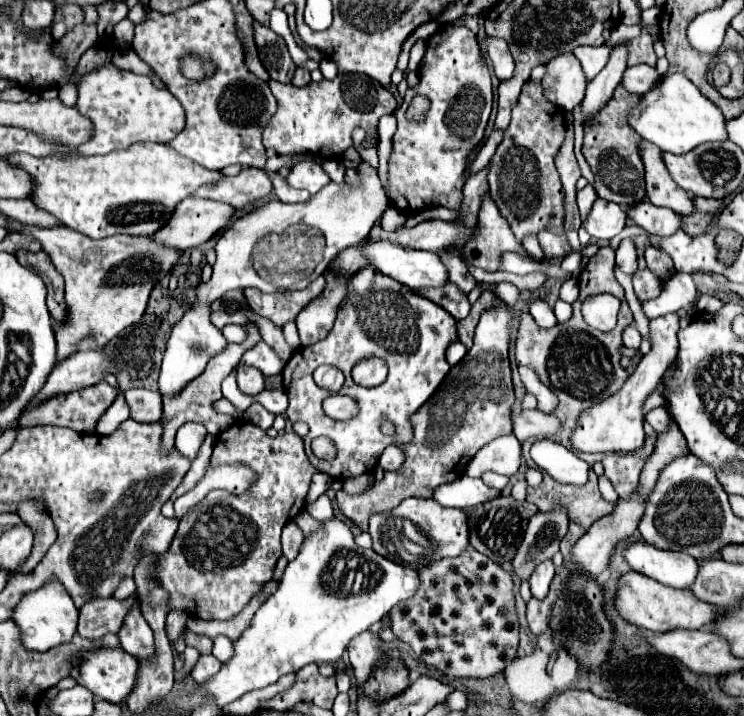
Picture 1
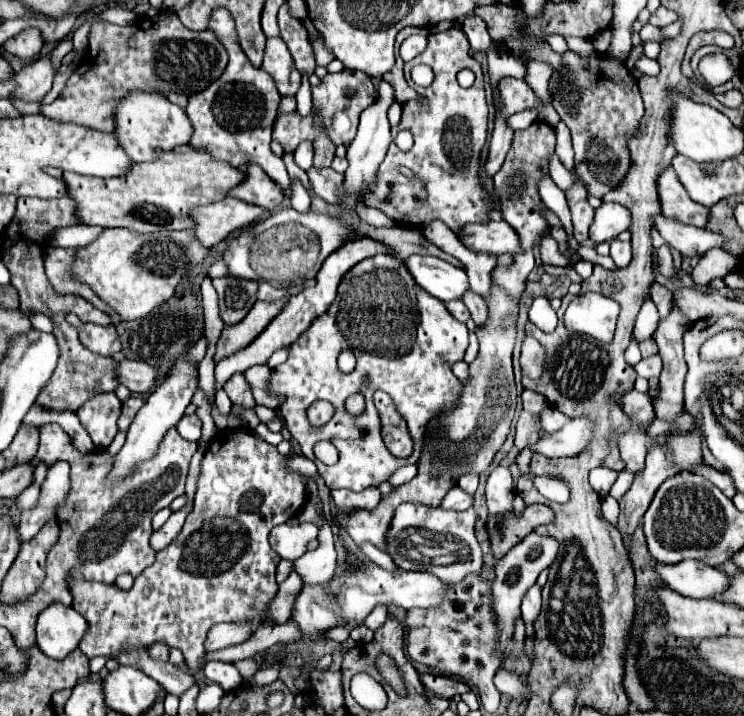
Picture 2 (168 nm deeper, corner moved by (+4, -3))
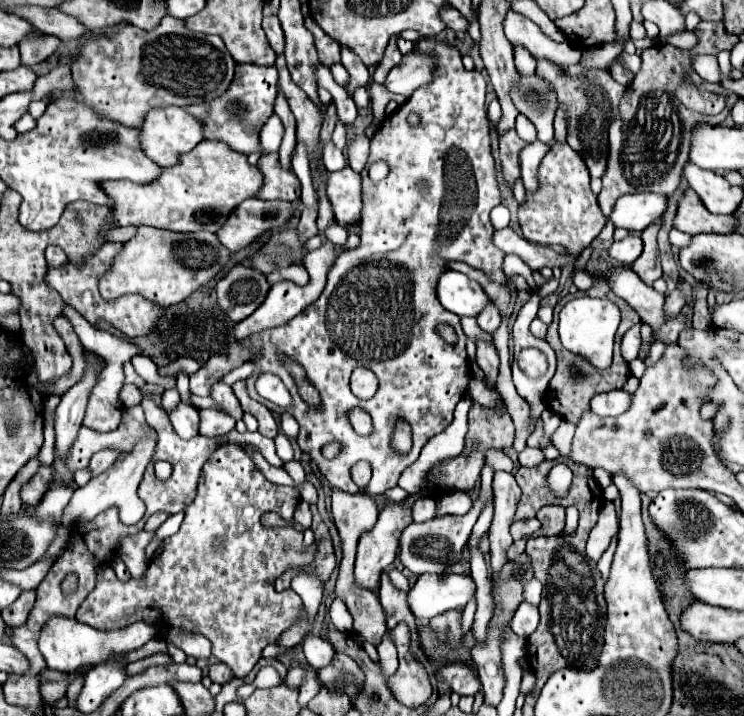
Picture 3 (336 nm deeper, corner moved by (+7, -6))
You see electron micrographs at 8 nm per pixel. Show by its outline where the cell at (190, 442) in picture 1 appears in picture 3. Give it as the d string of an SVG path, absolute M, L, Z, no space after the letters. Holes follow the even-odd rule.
M179 404L177 410L169 414L169 420L183 440L191 440L197 436L197 408Z

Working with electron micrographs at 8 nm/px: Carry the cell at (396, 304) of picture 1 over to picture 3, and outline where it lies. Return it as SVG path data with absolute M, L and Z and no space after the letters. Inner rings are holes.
M419 40L419 42L415 42L415 52L421 52L423 56L429 56L429 58L433 60L433 80L431 80L429 84L417 88L417 90L413 92L413 96L411 96L401 108L397 108L397 112L395 112L393 116L387 116L385 122L381 124L381 130L379 130L379 132L373 136L373 140L371 140L369 160L367 160L365 170L361 172L361 178L363 178L363 210L361 210L361 244L359 244L359 248L355 248L355 250L343 250L343 252L337 256L333 268L329 270L327 286L325 286L323 294L315 300L315 304L307 306L307 308L305 308L301 314L297 314L291 322L287 322L287 324L283 324L283 326L277 326L277 328L263 330L263 332L253 334L251 338L247 338L247 340L241 342L243 346L259 346L259 348L261 348L261 356L259 356L257 360L251 360L251 362L257 366L257 370L255 370L255 374L253 374L251 378L247 378L247 392L249 392L249 396L255 398L255 400L259 400L261 404L267 404L267 400L263 400L263 398L257 394L257 390L255 390L255 380L259 378L259 374L265 374L265 372L277 374L277 376L283 380L283 384L287 386L287 390L291 392L291 396L293 396L293 406L291 406L291 408L279 408L279 406L275 406L275 404L269 402L269 410L271 410L271 412L277 412L277 414L289 412L289 414L299 422L299 428L301 428L301 430L299 430L299 436L297 436L299 448L311 456L311 460L319 466L321 474L327 478L327 482L329 482L333 488L343 490L343 492L349 492L349 494L355 494L355 492L359 490L357 484L355 484L353 478L351 478L351 468L353 468L359 460L369 462L371 468L373 468L373 478L371 478L371 482L369 482L369 486L367 486L367 492L369 492L371 496L383 494L385 490L397 486L397 480L399 480L401 472L417 460L421 448L429 442L429 438L433 438L435 434L443 432L443 430L453 422L455 404L457 404L457 402L461 400L461 396L465 394L467 382L469 382L469 378L471 378L471 370L469 370L469 362L467 362L467 352L465 352L465 340L467 340L467 336L465 336L463 330L461 330L459 318L455 318L451 312L445 312L445 308L441 308L441 304L439 304L439 300L437 300L437 292L435 292L437 278L441 276L441 272L447 270L445 264L451 262L451 260L461 260L461 262L467 262L469 266L473 266L473 268L477 268L477 270L483 270L491 280L495 280L495 282L505 282L505 274L501 272L501 262L503 262L503 256L505 256L505 254L503 254L499 248L495 248L493 242L491 242L491 236L493 236L495 230L493 230L491 220L489 220L489 212L491 212L497 204L501 204L501 194L499 194L499 186L497 186L497 180L495 180L495 160L493 160L493 156L491 156L489 122L487 122L487 114L485 114L485 78L481 76L481 72L467 72L467 70L463 68L463 64L461 64L461 54L459 54L459 50L457 50L455 46L451 46L451 44L447 44L447 42L441 42L441 40ZM409 112L417 112L417 114L421 116L421 124L419 124L419 126L415 126L415 128L407 126L407 114L409 114ZM379 160L383 160L383 162L389 164L389 174L387 174L385 180L381 180L377 186L373 186L371 180L369 180L369 176L367 176L367 168L369 168L373 162L379 162ZM419 180L425 180L425 182L427 182L427 188L421 190L421 188L417 186ZM441 324L453 326L453 330L455 330L455 334L457 334L457 344L449 344L449 342L445 342L445 340L441 338L441 334L439 334L439 326L441 326ZM281 354L285 354L287 358L291 358L293 362L297 362L297 364L303 366L307 380L315 386L315 390L317 390L319 396L321 396L321 406L311 406L311 404L307 404L307 402L301 398L299 386L297 386L295 378L289 374L289 370L287 370L287 368L281 364L281 360L279 360ZM357 366L369 368L369 370L375 372L375 376L379 378L379 390L377 390L377 394L375 394L371 400L359 400L359 398L355 398L355 396L351 394L349 376L351 376L351 372L353 372ZM353 406L367 408L367 412L371 414L371 418L373 418L373 434L371 434L371 436L359 436L359 434L351 428L351 424L349 424L349 420L347 420L345 414L347 414L347 410L353 408ZM397 418L405 418L405 420L411 424L411 428L413 428L413 448L411 448L411 452L405 454L405 456L395 454L395 452L391 450L391 446L389 446L389 438L391 438L391 432L393 432L393 422L395 422ZM331 442L341 444L341 450L339 450L339 454L337 454L333 460L327 460L327 458L321 456L321 448L323 448L325 444L331 444Z

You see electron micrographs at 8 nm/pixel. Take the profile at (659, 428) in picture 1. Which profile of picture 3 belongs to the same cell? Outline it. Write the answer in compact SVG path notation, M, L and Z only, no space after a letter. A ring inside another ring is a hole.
M613 390L605 394L597 394L591 400L591 410L599 416L619 416L629 410L631 394L625 390Z

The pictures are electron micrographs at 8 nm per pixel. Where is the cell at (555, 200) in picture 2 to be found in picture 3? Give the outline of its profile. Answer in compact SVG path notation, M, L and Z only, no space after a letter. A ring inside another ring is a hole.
M533 142L533 144L527 144L523 150L521 150L521 178L523 178L523 184L525 184L525 190L529 192L535 192L537 186L539 186L539 180L537 180L537 168L539 168L539 162L543 160L543 156L547 154L547 146L541 144L541 142Z

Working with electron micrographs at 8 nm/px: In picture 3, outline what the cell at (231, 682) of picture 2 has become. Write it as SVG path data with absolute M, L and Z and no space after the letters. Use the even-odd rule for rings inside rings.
M217 662L217 664L211 664L211 666L209 666L209 678L211 678L211 682L215 682L215 684L227 684L227 682L233 680L235 676L233 676L233 672L231 672L229 666Z

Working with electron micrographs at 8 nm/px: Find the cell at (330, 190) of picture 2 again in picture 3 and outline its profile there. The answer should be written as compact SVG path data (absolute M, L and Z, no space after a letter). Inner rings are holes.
M345 166L339 172L327 172L325 194L333 206L341 226L359 222L361 218L361 176Z

